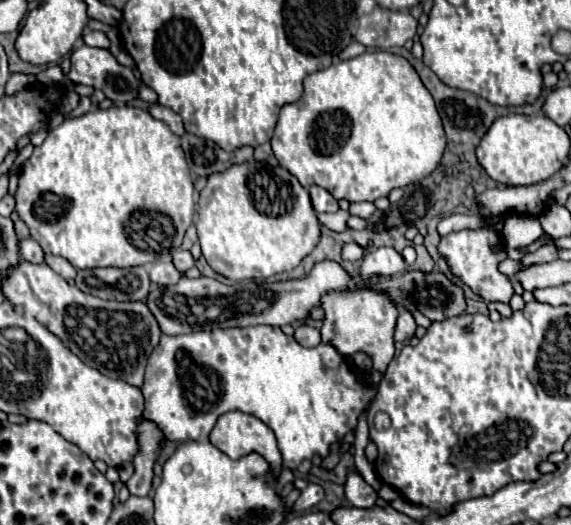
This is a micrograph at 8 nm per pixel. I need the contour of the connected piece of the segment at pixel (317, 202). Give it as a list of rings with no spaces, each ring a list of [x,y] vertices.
[[[310,186],[308,192],[310,192],[312,206],[316,212],[336,212],[338,210],[336,198],[332,198],[332,194],[328,194],[328,190],[324,190],[322,186]]]

